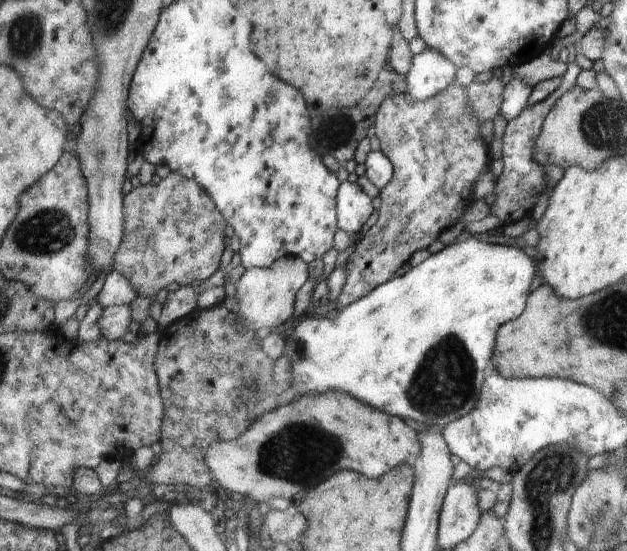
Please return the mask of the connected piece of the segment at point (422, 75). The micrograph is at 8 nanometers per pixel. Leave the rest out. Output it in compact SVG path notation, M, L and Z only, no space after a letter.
M425 48L414 54L410 69L405 75L407 87L404 94L422 101L435 96L454 81L457 67L439 51Z

